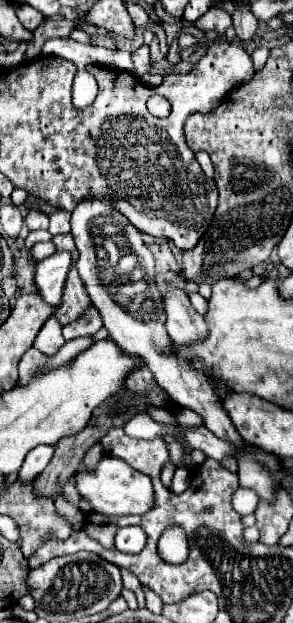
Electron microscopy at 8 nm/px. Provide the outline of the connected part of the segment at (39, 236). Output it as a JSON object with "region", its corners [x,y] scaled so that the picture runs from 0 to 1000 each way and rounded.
{"region":[[[119,369],[119,372],[99,372],[99,379],[85,382],[85,395],[92,395],[92,401],[106,401],[113,392],[160,388],[160,385],[174,385],[174,376],[160,369]]]}

